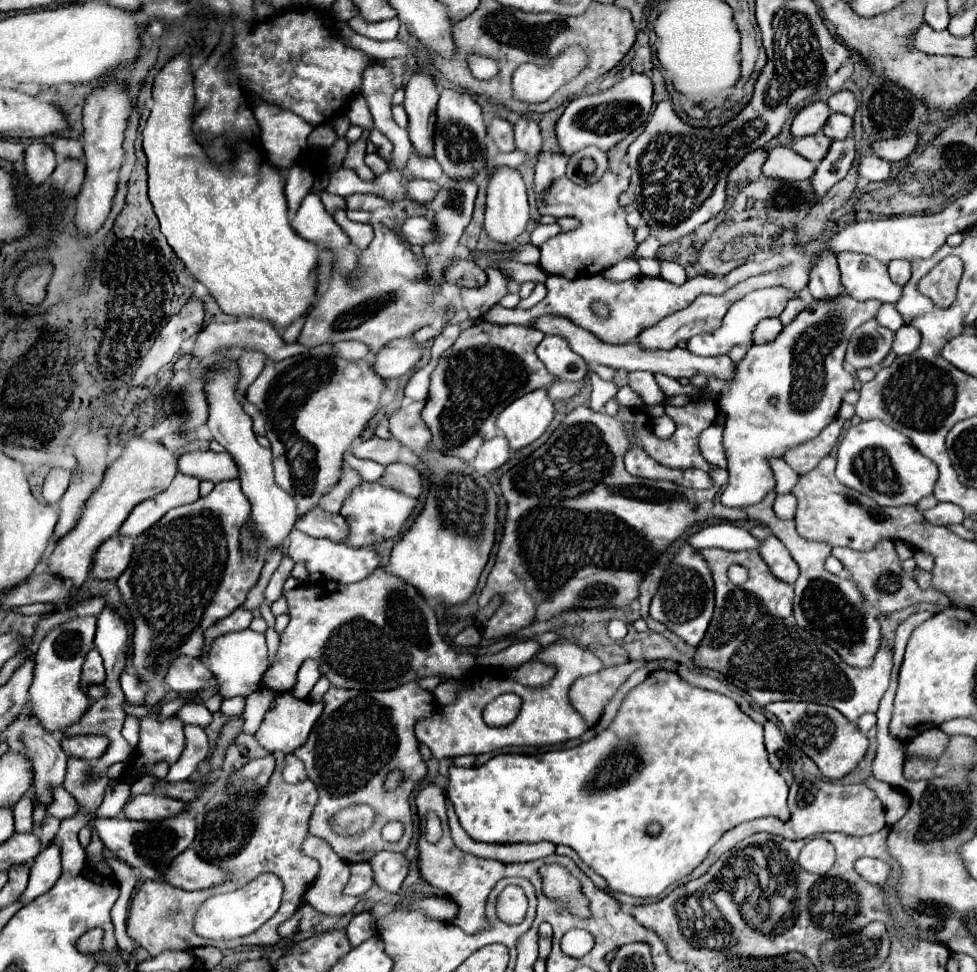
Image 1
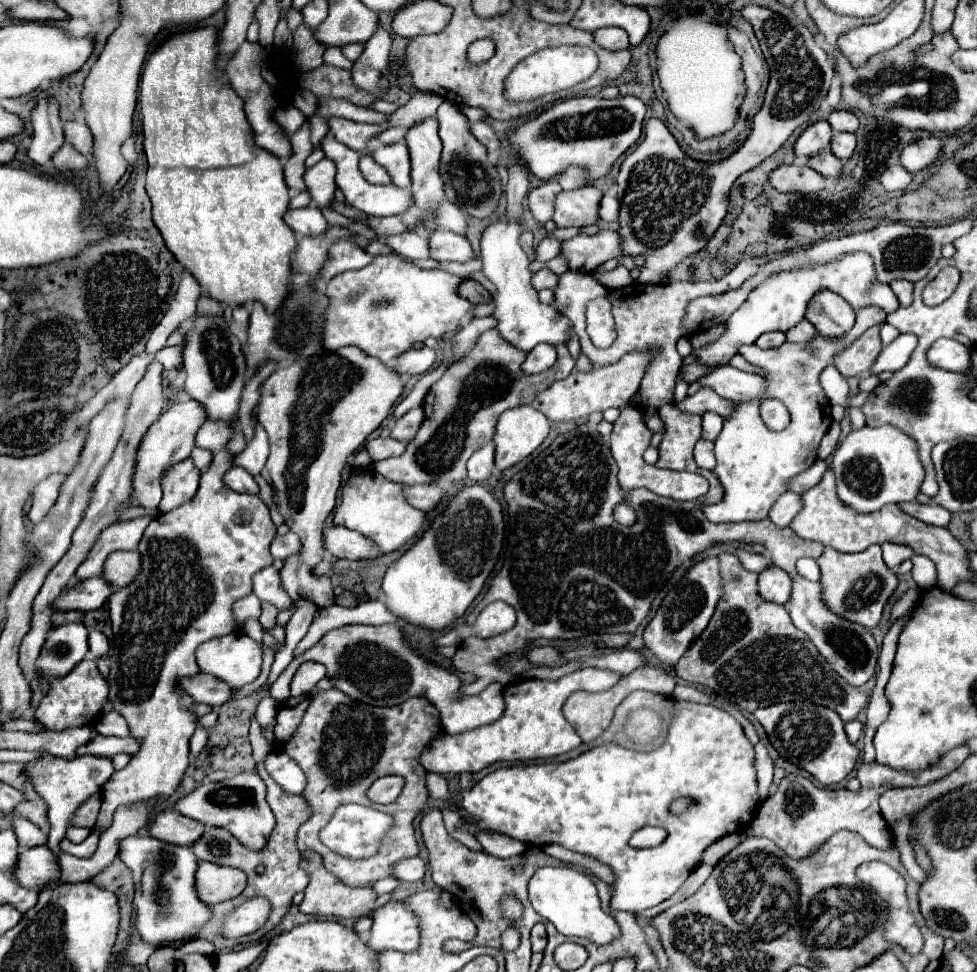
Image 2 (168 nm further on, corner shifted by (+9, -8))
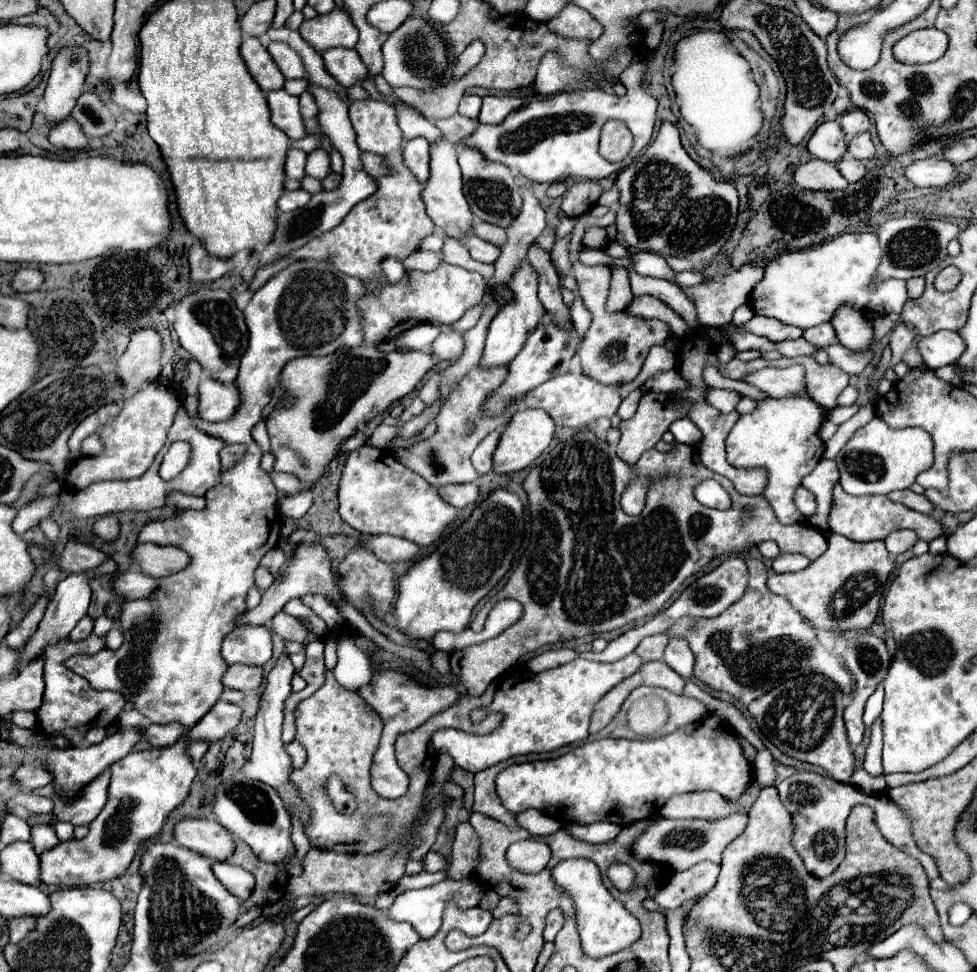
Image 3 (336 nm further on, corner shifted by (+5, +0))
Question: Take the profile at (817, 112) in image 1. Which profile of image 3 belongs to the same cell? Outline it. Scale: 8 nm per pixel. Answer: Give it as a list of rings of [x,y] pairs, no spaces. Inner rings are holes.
[[[837,122],[819,124],[807,142],[807,150],[811,156],[835,164],[847,152],[847,142],[841,126]]]

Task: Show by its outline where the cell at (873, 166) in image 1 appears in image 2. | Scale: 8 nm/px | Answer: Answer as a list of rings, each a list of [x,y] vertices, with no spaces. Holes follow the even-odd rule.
[[[891,166],[881,174],[881,184],[885,190],[907,190],[909,184],[913,182],[913,174],[907,172],[903,166]]]

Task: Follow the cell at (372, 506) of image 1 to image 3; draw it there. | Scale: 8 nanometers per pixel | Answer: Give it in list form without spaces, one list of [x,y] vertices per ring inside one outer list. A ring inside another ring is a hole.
[[[361,446],[345,462],[339,480],[339,514],[361,534],[391,534],[429,546],[457,518],[457,510],[441,500],[437,488],[399,464],[389,450]]]

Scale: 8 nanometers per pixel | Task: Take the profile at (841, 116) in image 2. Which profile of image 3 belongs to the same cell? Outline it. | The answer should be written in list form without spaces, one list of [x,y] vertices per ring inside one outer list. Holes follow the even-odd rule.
[[[855,108],[855,110],[849,110],[849,112],[845,112],[845,114],[841,114],[839,124],[841,124],[843,132],[845,132],[845,140],[853,138],[853,136],[859,134],[859,132],[867,132],[867,130],[871,128],[869,116],[863,114],[863,112],[857,110],[857,108]]]

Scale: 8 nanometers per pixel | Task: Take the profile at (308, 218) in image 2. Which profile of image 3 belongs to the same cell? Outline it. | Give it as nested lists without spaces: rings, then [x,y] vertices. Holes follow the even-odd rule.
[[[299,188],[295,192],[283,192],[281,198],[279,198],[279,202],[277,202],[277,206],[279,206],[281,212],[293,212],[293,210],[303,208],[309,202],[309,198],[311,196],[303,188]]]

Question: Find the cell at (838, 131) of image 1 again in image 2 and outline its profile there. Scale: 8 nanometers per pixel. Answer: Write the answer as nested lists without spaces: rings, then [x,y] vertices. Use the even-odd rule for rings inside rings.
[[[835,132],[833,140],[831,140],[831,152],[839,158],[839,160],[849,160],[855,152],[857,140],[855,134],[845,134],[845,132]]]

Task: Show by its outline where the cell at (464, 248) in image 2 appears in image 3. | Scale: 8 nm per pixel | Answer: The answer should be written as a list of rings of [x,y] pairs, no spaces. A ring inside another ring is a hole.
[[[475,234],[467,236],[467,240],[461,240],[461,244],[469,250],[471,258],[479,260],[479,262],[487,262],[487,264],[493,264],[499,256],[499,248],[495,244],[489,244],[481,238],[477,238]]]

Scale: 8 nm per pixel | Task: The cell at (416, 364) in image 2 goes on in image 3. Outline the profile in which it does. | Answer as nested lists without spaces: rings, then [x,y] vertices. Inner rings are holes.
[[[445,328],[437,338],[431,348],[427,348],[435,360],[457,360],[463,352],[463,334],[455,332],[451,328]]]

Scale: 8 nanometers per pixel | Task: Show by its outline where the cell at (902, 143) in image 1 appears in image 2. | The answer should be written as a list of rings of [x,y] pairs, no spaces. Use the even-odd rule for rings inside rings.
[[[921,138],[911,142],[901,152],[901,166],[905,166],[909,172],[919,172],[929,168],[939,160],[943,152],[943,142],[939,138]]]

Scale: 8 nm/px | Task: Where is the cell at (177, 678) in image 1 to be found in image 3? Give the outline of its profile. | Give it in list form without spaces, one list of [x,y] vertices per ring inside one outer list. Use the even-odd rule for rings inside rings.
[[[231,664],[227,672],[223,674],[223,686],[239,692],[251,692],[261,686],[263,680],[263,668],[255,666],[243,666],[243,664]]]

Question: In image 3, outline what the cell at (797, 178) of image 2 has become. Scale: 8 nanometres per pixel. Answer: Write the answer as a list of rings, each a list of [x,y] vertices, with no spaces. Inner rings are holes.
[[[811,158],[807,164],[797,166],[793,180],[799,188],[807,188],[807,190],[843,190],[849,184],[839,174],[835,164],[823,162],[819,158]]]

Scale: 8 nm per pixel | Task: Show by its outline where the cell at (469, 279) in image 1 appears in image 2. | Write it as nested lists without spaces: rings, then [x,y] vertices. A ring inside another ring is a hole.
[[[463,280],[463,284],[459,286],[459,294],[473,304],[485,304],[491,300],[491,294],[475,280]]]

